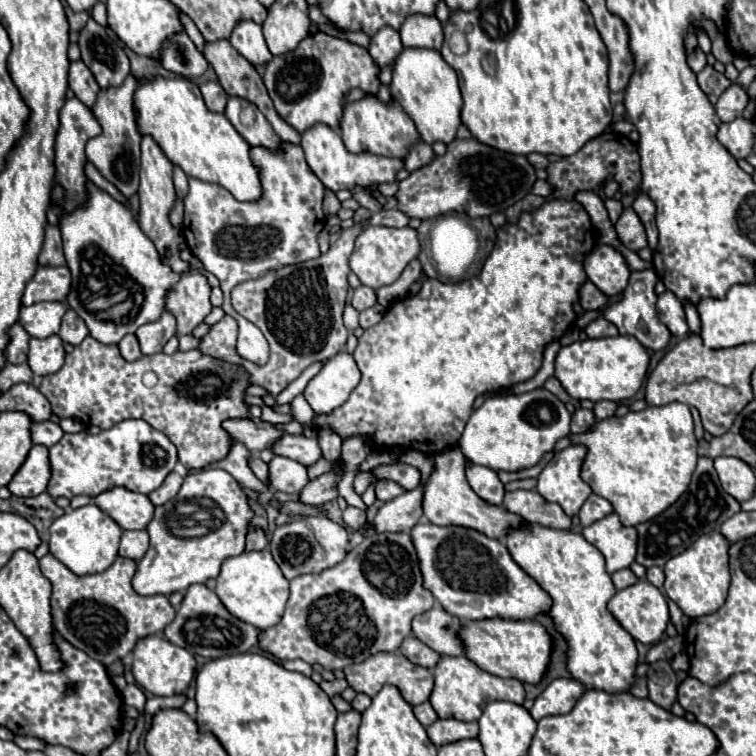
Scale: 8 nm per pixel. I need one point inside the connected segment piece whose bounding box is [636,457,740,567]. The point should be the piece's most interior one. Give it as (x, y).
(705, 506)

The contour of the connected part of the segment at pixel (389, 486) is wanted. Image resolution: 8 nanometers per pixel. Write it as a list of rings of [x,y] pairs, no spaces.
[[[378,481],[376,483],[376,499],[380,499],[380,501],[390,501],[390,499],[398,497],[400,493],[404,493],[404,489],[400,485],[396,485],[394,481]]]

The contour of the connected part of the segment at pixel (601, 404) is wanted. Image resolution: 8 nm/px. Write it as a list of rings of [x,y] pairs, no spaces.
[[[598,401],[598,403],[594,403],[592,413],[594,413],[594,417],[598,421],[602,421],[606,417],[612,417],[614,411],[616,411],[616,407],[618,407],[618,403],[614,403],[614,401]]]

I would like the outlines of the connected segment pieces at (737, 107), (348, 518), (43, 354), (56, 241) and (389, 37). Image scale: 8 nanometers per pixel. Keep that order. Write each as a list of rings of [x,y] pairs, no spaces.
[[[732,83],[726,93],[722,93],[722,97],[718,99],[718,103],[714,105],[716,107],[716,115],[720,121],[732,121],[736,117],[742,115],[744,107],[748,103],[748,93],[744,87]]]
[[[348,507],[344,511],[344,523],[352,529],[360,529],[366,525],[366,511],[362,509],[356,509],[356,507]]]
[[[58,335],[46,339],[30,339],[28,365],[36,375],[56,373],[64,365],[64,343]]]
[[[56,225],[46,227],[46,239],[44,239],[42,251],[38,255],[38,265],[50,265],[50,267],[66,265],[64,251],[62,251],[62,237],[60,237],[60,229]]]
[[[382,27],[378,33],[374,33],[370,37],[370,47],[368,47],[370,55],[374,57],[374,61],[380,67],[386,67],[390,63],[394,63],[394,59],[398,57],[398,53],[402,51],[402,41],[400,41],[400,33],[396,29],[390,27]]]

